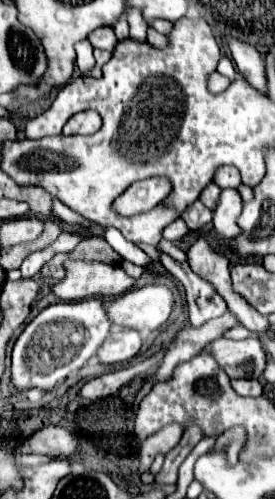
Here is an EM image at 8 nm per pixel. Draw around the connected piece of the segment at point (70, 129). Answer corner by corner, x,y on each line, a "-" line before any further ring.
83,110
69,118
69,122
63,128
65,136
71,134
95,134
101,128
101,116
95,110

